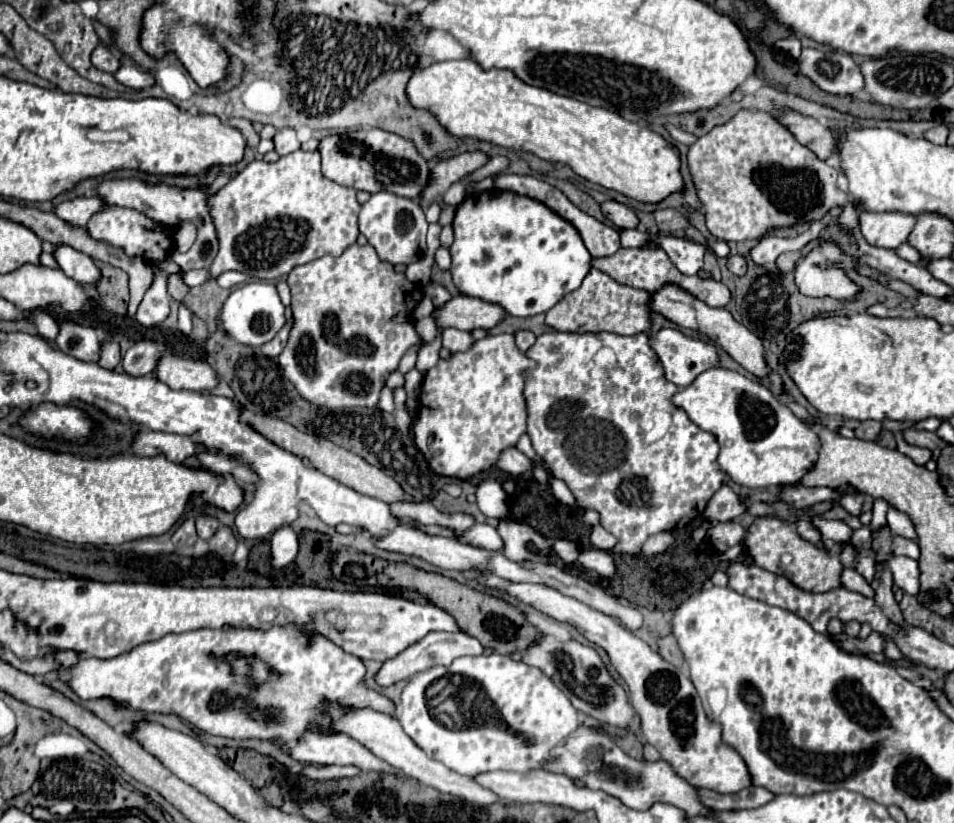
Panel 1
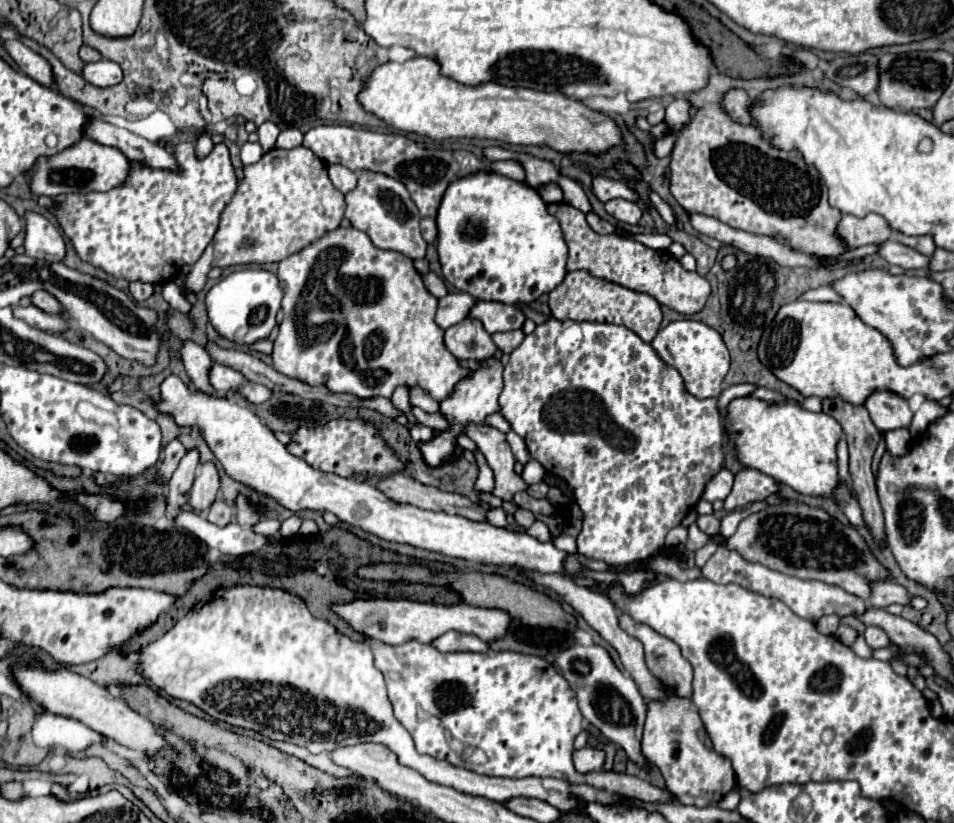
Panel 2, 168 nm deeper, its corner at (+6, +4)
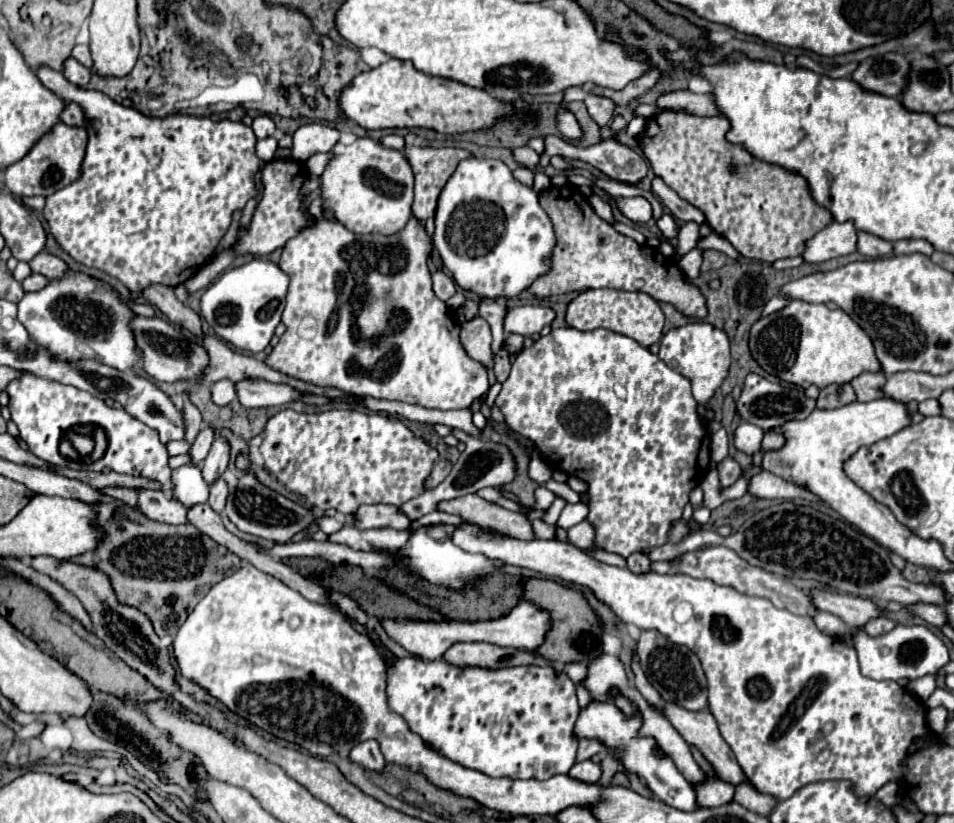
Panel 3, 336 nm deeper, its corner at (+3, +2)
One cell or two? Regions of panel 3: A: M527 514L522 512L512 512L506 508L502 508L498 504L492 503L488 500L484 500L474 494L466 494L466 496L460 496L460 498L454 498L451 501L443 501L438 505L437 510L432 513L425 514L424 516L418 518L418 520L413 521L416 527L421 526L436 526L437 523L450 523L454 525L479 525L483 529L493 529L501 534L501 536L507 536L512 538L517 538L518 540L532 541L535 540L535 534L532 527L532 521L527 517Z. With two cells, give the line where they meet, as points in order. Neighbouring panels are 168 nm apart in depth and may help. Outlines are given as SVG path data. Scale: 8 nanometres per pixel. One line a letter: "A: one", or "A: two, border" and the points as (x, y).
A: two, border (437, 510), (440, 509), (460, 515), (474, 523)

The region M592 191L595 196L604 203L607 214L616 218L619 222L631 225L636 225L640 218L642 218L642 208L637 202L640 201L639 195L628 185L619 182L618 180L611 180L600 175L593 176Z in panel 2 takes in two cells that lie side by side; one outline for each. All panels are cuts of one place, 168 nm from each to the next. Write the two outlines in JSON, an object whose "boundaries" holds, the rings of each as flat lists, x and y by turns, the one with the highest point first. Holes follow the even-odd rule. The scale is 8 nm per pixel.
{"boundaries":[[[600,175,593,176,592,191,595,196,605,203,615,198,623,198,633,202,639,202,640,197,628,185,619,182,618,180,611,180]],[[615,198,604,203,607,214,616,218,619,222,636,225,642,218,642,208,637,202]]]}

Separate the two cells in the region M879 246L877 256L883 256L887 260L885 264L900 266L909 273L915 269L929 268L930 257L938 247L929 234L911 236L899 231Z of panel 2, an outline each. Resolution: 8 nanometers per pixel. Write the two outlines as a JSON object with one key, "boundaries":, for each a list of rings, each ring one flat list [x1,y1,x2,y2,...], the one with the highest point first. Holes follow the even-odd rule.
{"boundaries":[[[896,231,893,239,895,239,896,242,905,244,905,246,910,246,914,250,918,250,921,254,926,254,929,257,935,253,935,249,938,247,933,241,933,236,930,236,929,234,923,236,911,236]],[[895,239,887,240,879,245,879,258,883,256,887,262,885,264,896,265,904,268,905,272,912,272,915,269,929,268,931,258,926,254,921,254,910,246,905,246]]]}

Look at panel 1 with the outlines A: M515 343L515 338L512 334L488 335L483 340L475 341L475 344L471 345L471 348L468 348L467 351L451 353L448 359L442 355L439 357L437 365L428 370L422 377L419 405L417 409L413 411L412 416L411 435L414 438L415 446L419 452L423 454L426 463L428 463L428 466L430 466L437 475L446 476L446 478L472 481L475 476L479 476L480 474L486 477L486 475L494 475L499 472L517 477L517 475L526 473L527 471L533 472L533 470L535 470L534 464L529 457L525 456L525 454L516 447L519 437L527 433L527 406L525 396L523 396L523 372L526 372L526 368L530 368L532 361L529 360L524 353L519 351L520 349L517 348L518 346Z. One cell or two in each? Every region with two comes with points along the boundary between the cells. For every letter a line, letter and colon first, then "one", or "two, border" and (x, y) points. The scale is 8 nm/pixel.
A: two, border (515, 447), (506, 447), (499, 454), (495, 462), (498, 471)

